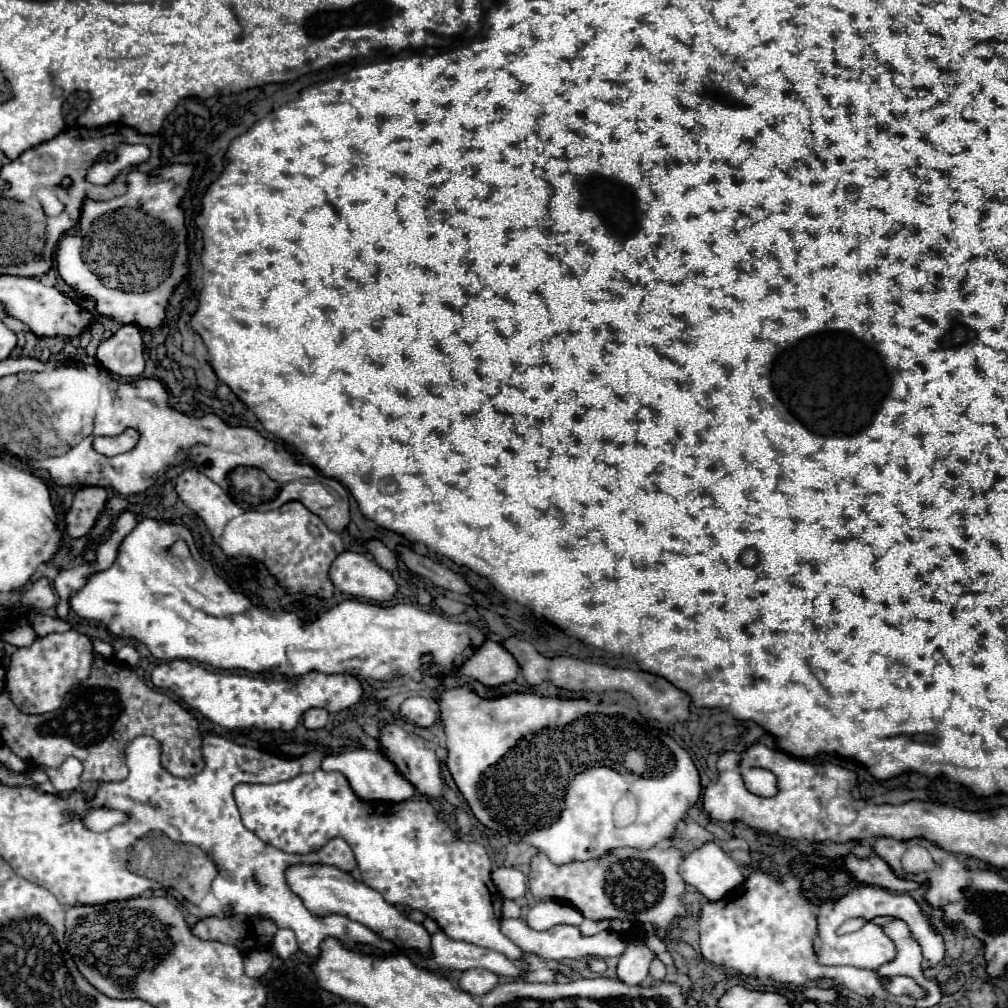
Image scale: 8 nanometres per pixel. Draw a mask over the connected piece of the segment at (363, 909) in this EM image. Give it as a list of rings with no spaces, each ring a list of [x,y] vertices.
[[[290,866],[286,870],[286,878],[294,894],[298,894],[304,902],[304,906],[316,914],[316,916],[326,916],[326,914],[344,914],[350,920],[356,920],[376,932],[382,940],[394,942],[396,946],[404,950],[416,950],[420,956],[428,958],[432,954],[430,950],[430,934],[428,930],[410,920],[408,916],[400,914],[396,906],[388,904],[376,890],[368,888],[366,884],[354,880],[348,872],[342,872],[332,866]]]

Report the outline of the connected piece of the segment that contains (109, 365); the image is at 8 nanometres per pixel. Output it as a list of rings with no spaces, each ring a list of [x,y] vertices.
[[[124,324],[116,334],[104,340],[96,350],[96,360],[112,374],[134,378],[144,372],[144,340],[142,328]]]

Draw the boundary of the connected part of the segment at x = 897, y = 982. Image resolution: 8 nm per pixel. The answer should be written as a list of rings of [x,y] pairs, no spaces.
[[[894,978],[894,980],[888,980],[886,982],[886,990],[890,992],[890,994],[908,994],[908,986],[910,986],[910,994],[914,992],[914,988],[916,988],[916,984],[910,980],[910,978]]]

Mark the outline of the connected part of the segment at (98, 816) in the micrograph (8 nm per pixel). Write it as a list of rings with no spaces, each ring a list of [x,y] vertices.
[[[102,808],[102,810],[90,810],[90,814],[86,816],[84,822],[86,822],[86,826],[90,830],[102,832],[102,830],[112,828],[118,822],[124,822],[124,820],[126,820],[126,814],[122,814],[118,810],[106,810],[106,808]]]

